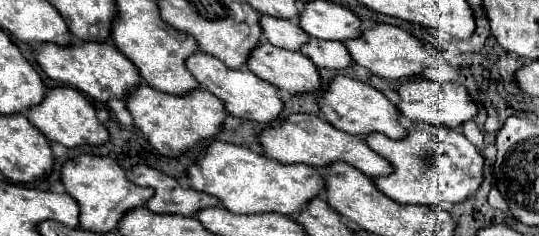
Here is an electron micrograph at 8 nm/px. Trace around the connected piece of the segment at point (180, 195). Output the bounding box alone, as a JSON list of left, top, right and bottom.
[128,165,220,215]

